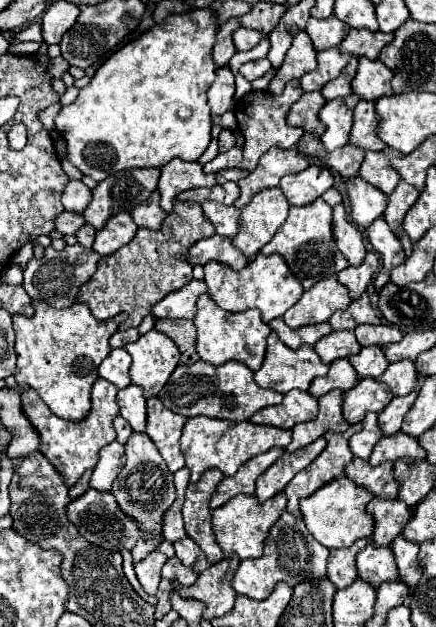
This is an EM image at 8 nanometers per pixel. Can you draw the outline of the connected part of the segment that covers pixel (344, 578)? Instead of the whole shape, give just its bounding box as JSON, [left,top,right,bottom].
[327,540,367,590]

